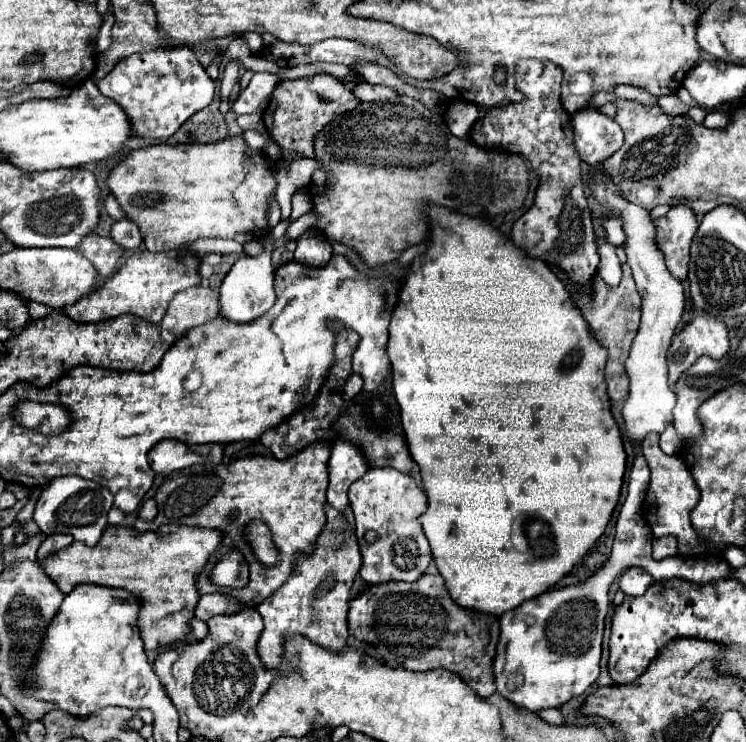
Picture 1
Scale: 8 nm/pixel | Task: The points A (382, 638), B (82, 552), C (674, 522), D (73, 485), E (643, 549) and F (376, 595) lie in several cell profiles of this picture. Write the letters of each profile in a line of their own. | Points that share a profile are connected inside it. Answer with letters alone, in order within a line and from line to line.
A F
B
C
D
E

